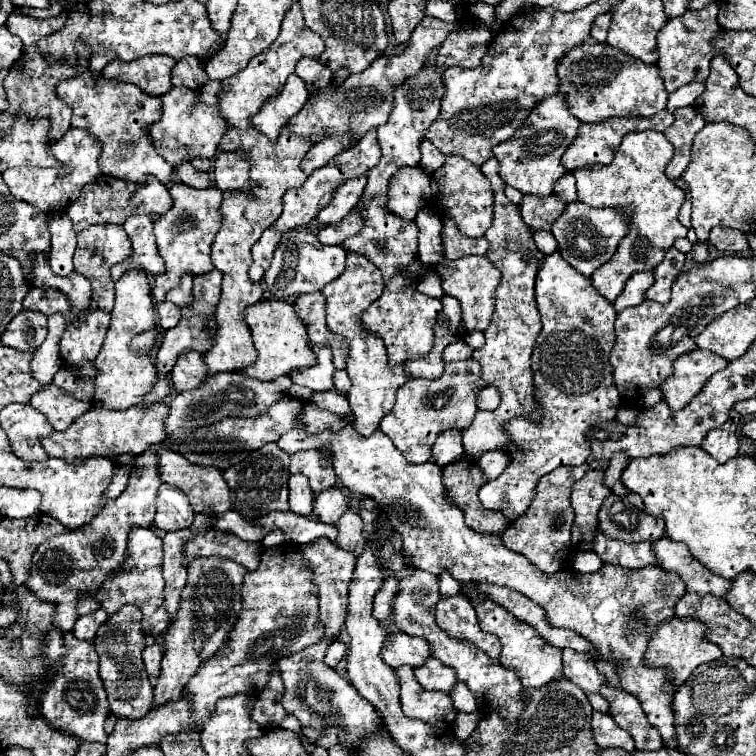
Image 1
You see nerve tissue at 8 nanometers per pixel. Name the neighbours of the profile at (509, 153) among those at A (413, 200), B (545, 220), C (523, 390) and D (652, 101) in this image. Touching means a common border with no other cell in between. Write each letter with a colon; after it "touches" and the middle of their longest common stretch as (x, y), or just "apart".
A: apart
B: touches (538, 196)
C: touches (498, 170)
D: touches (569, 108)

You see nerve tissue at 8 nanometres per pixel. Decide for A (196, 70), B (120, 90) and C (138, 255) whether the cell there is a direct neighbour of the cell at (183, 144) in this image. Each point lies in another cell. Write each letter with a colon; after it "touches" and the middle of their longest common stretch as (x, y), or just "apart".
A: touches (191, 88)
B: touches (150, 137)
C: apart

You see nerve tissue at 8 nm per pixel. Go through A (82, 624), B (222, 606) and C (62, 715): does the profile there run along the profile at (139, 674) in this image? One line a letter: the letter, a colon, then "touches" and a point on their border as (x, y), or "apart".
A: touches (99, 626)
B: touches (153, 696)
C: touches (101, 677)

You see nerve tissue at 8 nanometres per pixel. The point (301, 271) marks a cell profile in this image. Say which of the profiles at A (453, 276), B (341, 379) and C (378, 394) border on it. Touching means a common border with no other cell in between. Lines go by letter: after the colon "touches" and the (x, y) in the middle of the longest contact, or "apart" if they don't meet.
A: apart
B: apart
C: touches (339, 274)

